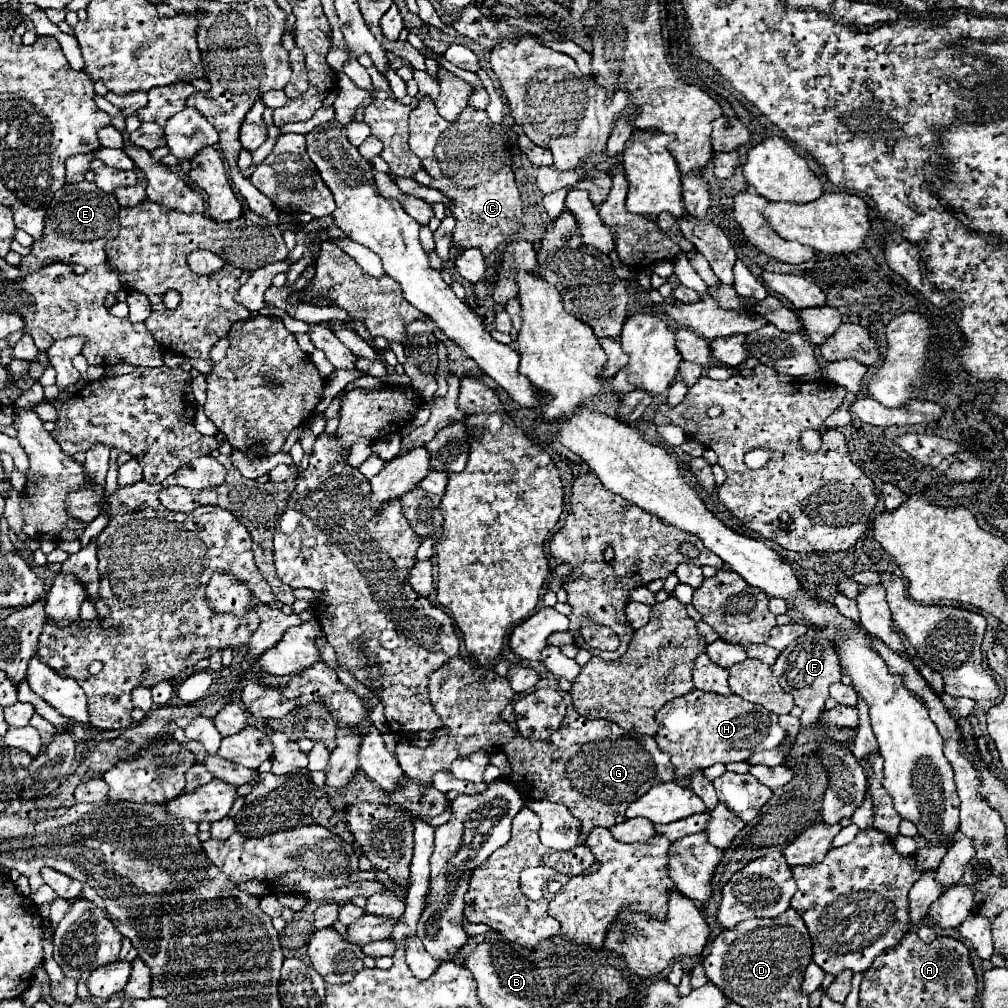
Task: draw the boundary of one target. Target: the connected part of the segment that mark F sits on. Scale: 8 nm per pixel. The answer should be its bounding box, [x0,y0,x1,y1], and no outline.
[772,631,842,729]

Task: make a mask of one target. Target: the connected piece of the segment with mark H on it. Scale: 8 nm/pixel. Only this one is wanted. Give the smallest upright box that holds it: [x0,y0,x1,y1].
[654,689,786,787]

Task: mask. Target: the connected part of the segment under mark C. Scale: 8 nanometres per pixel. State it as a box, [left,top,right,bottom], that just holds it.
[410,97,522,257]

